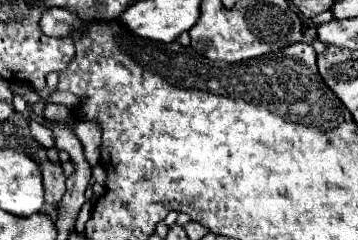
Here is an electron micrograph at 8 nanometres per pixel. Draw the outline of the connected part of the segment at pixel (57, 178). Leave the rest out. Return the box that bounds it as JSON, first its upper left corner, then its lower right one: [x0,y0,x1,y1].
[42,163,66,205]

